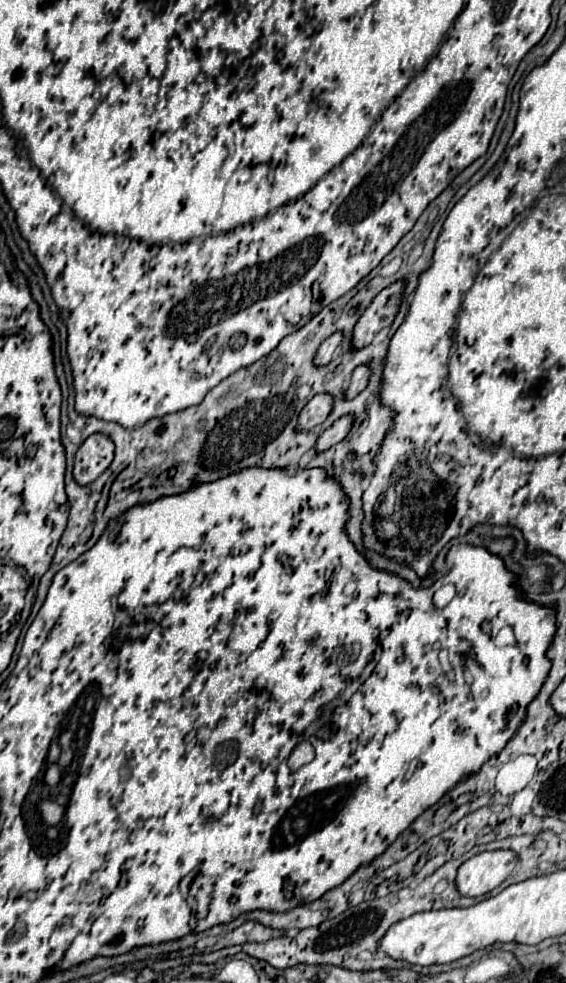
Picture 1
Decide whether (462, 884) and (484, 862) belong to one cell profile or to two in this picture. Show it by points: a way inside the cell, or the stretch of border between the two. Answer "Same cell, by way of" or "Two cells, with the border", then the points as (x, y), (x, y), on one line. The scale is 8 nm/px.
Same cell, by way of (466, 885)

